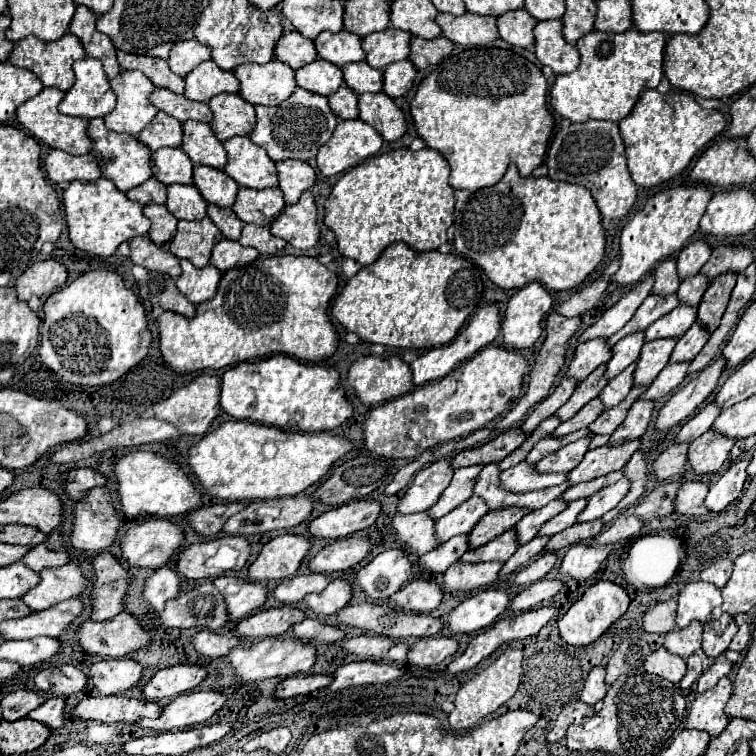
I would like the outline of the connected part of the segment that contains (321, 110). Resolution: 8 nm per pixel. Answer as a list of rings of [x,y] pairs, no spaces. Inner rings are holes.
[[[296,87],[292,97],[276,107],[256,107],[256,127],[250,133],[250,139],[264,147],[268,155],[306,155],[306,161],[316,157],[316,151],[328,143],[336,127],[336,115],[328,105],[326,97],[312,95],[302,87]]]

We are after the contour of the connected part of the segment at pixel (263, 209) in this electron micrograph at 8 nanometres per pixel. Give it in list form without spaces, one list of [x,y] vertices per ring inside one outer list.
[[[242,187],[232,209],[244,223],[270,227],[276,215],[280,215],[280,211],[284,209],[284,205],[284,195],[278,187],[262,191]]]

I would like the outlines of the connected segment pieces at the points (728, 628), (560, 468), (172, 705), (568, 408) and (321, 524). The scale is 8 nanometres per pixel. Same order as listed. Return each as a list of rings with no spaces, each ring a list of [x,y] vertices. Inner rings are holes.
[[[724,613],[720,619],[704,623],[704,637],[702,637],[704,653],[708,657],[722,655],[728,649],[736,631],[738,631],[738,625],[736,625],[734,617],[728,613]]]
[[[580,439],[576,443],[558,449],[552,455],[546,455],[542,461],[536,463],[534,469],[540,473],[568,473],[582,461],[586,451],[588,451],[588,439]]]
[[[190,691],[164,705],[160,717],[146,721],[146,727],[156,727],[158,731],[186,729],[210,719],[224,705],[224,701],[226,697],[214,691]]]
[[[600,365],[598,369],[594,369],[584,381],[580,381],[578,385],[576,385],[576,391],[572,393],[572,397],[564,403],[564,407],[560,407],[560,411],[556,411],[556,417],[560,419],[560,421],[566,421],[566,419],[570,419],[572,415],[576,415],[590,399],[594,399],[594,397],[598,397],[598,393],[606,387],[606,379],[604,379],[604,371],[606,371],[606,367],[604,365]]]
[[[370,499],[352,501],[312,519],[308,523],[308,535],[318,539],[348,537],[354,531],[370,527],[376,521],[378,513],[380,513],[380,505],[376,501]]]

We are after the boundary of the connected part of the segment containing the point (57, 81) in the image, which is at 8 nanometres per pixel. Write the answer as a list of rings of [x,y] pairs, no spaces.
[[[66,33],[64,37],[60,37],[56,41],[40,41],[36,37],[26,37],[16,43],[8,61],[16,67],[26,67],[26,69],[34,71],[46,87],[58,87],[62,91],[68,91],[68,87],[72,87],[72,83],[76,81],[72,63],[82,57],[84,57],[84,47],[80,47],[80,41],[72,33]]]

